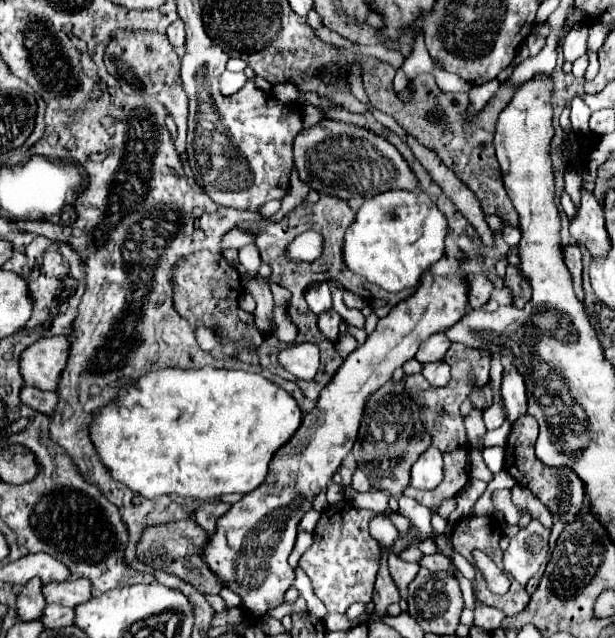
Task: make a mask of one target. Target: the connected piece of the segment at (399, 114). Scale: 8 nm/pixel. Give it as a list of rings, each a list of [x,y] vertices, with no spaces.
[[[421,74],[411,82],[411,100],[399,98],[393,92],[393,86],[383,86],[375,94],[369,94],[373,106],[389,116],[395,118],[399,126],[403,126],[409,134],[413,134],[423,146],[435,150],[441,160],[477,194],[483,204],[485,214],[493,214],[509,222],[509,226],[519,228],[519,214],[513,208],[509,196],[505,196],[505,186],[501,182],[501,170],[493,148],[495,124],[499,114],[503,112],[505,104],[513,98],[515,90],[521,84],[503,82],[499,92],[485,104],[479,114],[469,116],[469,98],[465,92],[443,92],[439,90],[435,78],[431,74]]]

